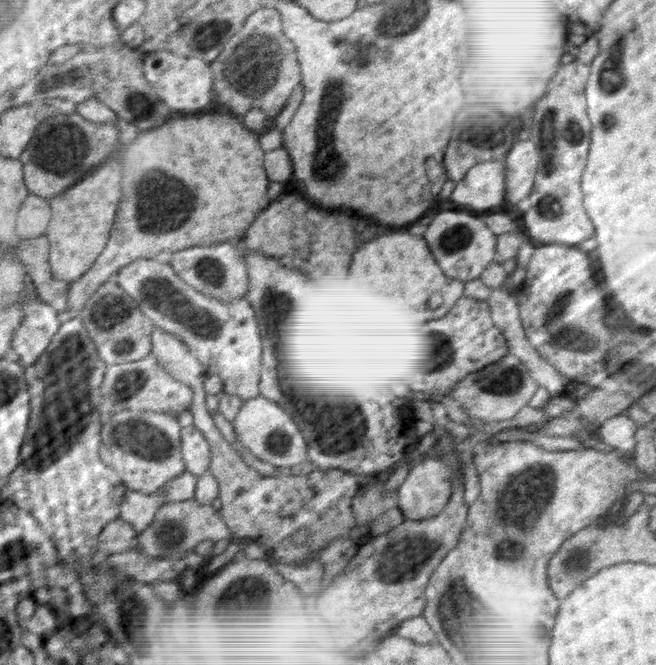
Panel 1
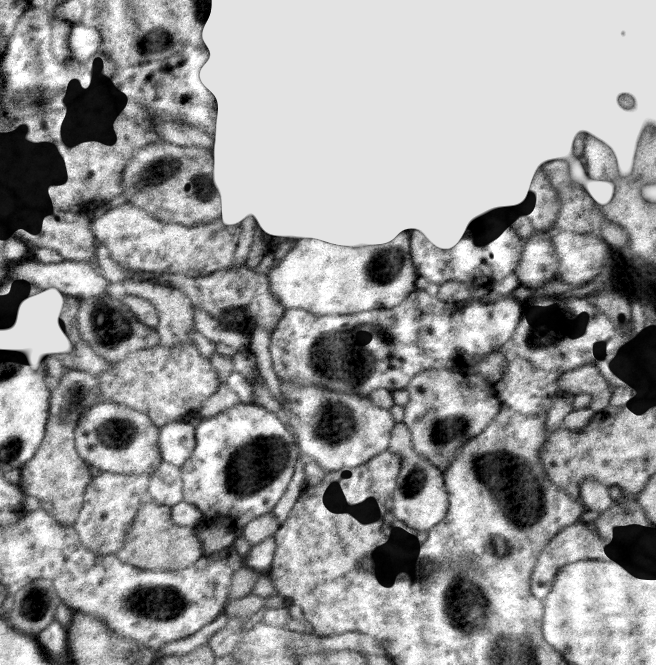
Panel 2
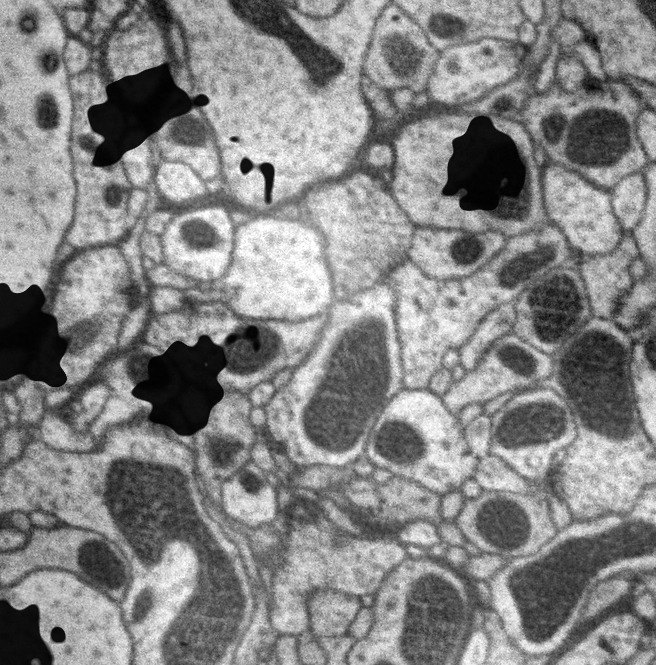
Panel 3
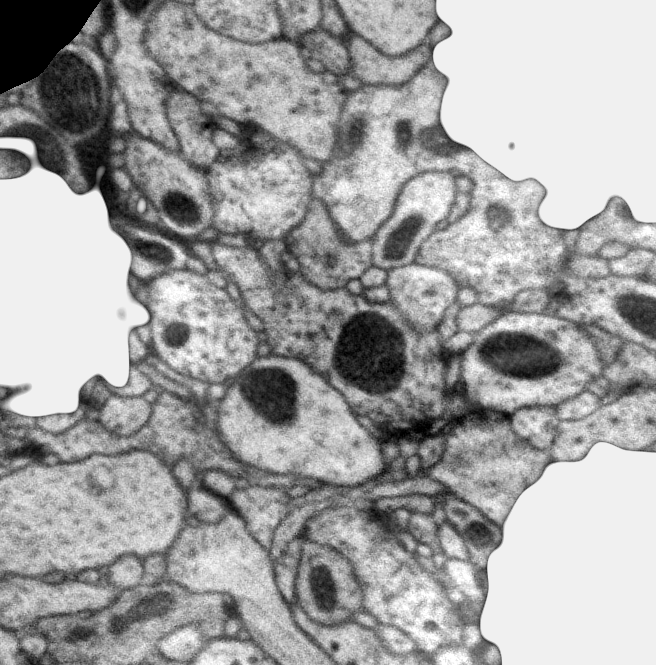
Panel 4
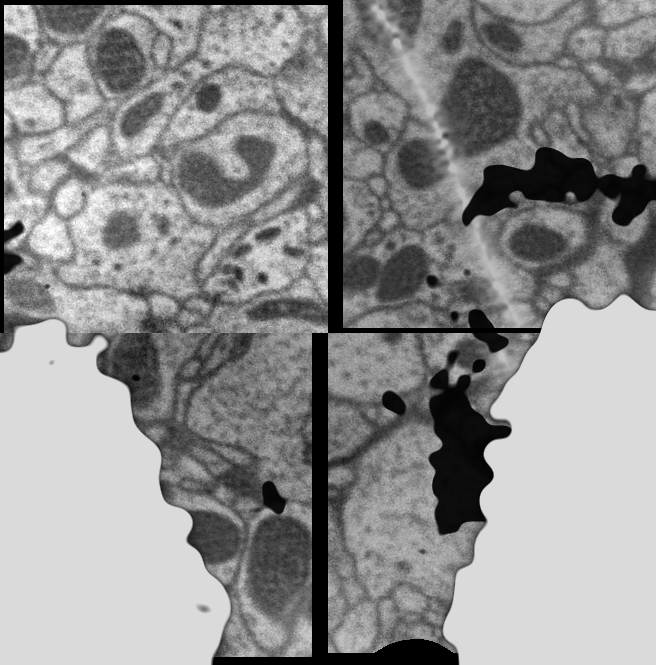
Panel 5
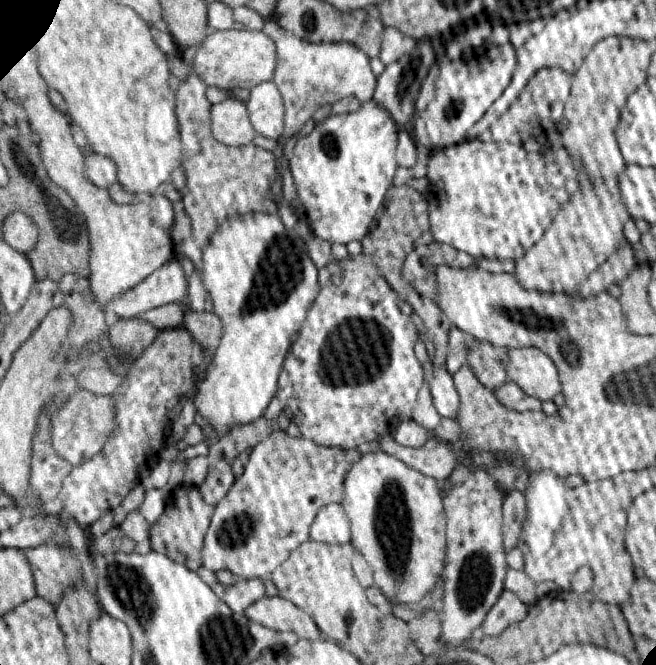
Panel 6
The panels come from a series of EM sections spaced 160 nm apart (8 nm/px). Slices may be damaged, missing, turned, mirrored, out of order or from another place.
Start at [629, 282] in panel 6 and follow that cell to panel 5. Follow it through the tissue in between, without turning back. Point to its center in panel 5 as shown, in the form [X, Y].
[541, 43]

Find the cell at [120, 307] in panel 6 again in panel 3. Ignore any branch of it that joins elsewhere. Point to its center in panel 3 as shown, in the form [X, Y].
[367, 236]

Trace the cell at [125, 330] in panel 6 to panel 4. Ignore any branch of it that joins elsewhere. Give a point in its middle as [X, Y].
[328, 589]

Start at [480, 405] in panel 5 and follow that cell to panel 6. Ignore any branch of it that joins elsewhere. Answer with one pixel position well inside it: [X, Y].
[266, 104]

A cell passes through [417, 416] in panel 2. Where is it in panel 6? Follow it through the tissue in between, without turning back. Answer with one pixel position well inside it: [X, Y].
[418, 266]

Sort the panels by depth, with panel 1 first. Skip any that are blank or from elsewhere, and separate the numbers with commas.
1, 3, 5, 2, 4, 6

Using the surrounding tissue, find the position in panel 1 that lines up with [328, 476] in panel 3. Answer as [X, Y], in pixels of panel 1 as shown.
[340, 480]

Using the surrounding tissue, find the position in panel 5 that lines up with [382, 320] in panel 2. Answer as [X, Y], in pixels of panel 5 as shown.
[394, 299]

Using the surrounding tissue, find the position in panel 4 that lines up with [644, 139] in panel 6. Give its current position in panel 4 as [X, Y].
[245, 23]

